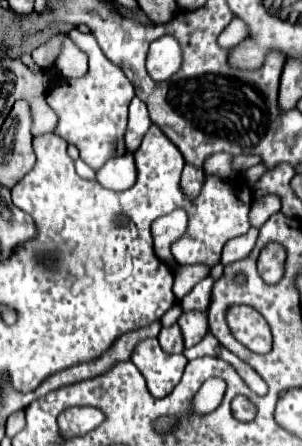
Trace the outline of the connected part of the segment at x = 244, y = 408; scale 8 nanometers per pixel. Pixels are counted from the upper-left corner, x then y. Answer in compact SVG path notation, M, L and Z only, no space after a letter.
M236 396L232 400L232 408L236 408L236 420L250 421L250 408L254 408L254 406L248 402L248 398L244 400L244 396Z

